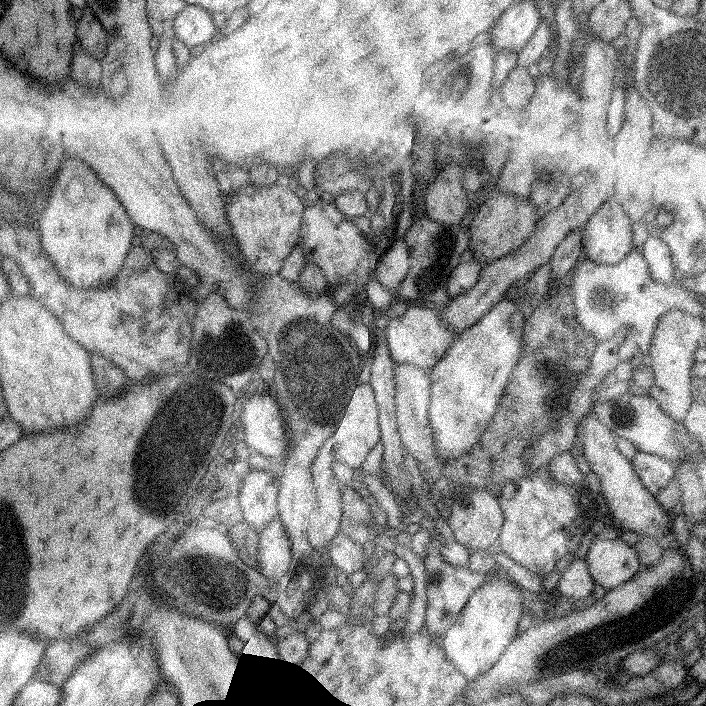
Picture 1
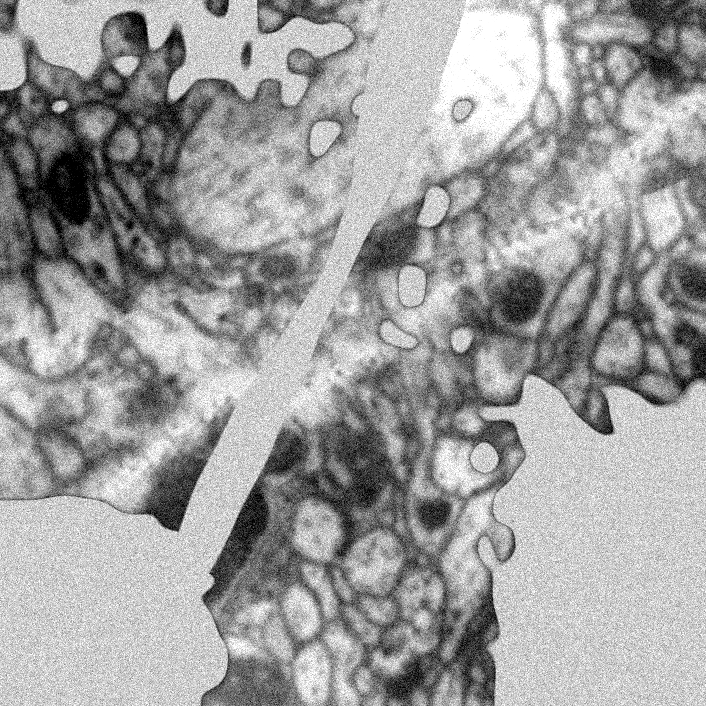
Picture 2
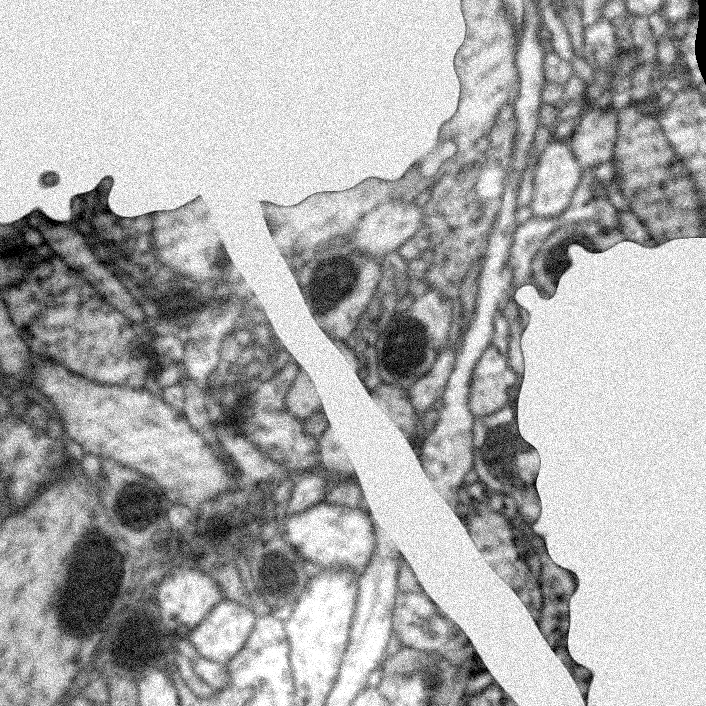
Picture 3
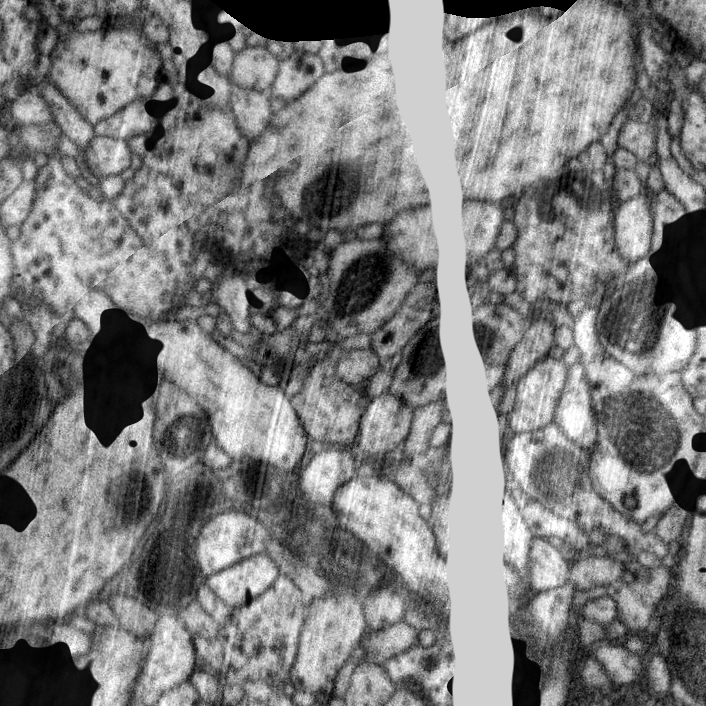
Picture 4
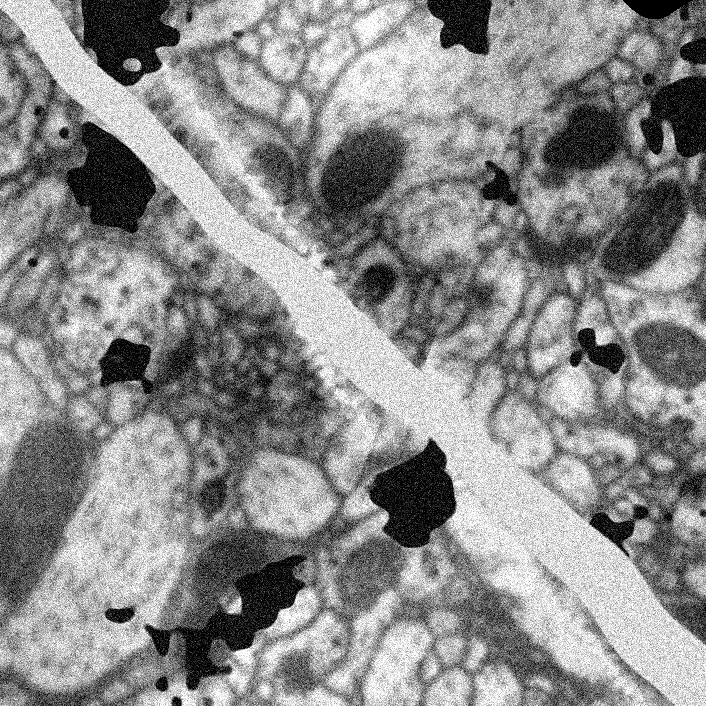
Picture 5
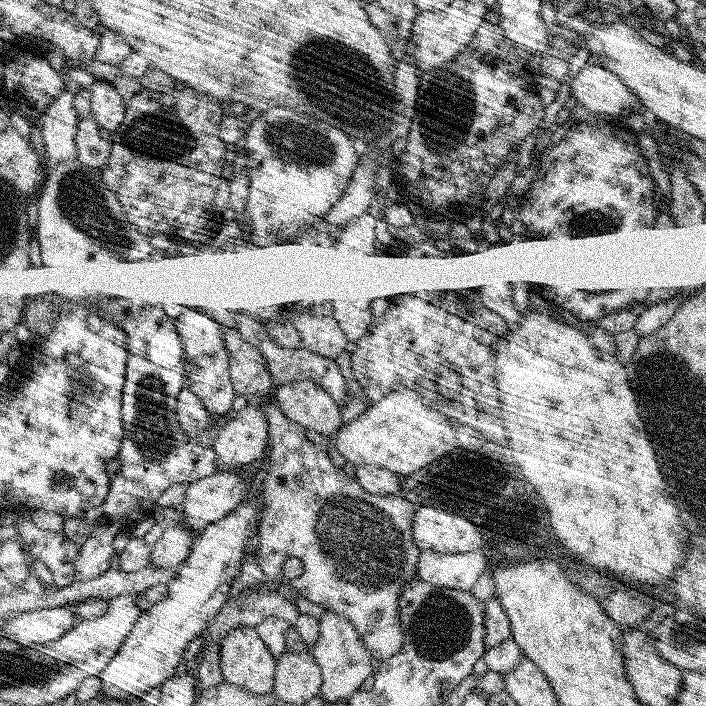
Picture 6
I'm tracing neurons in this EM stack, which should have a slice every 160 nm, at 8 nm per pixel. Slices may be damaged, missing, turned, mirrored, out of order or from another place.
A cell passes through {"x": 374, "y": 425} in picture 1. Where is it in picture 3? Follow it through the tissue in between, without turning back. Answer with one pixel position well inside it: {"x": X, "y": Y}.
{"x": 227, "y": 629}

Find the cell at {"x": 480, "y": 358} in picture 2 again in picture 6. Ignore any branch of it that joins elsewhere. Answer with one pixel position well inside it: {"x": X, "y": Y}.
{"x": 306, "y": 405}

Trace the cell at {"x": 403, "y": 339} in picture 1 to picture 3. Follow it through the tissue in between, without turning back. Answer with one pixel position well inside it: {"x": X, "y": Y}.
{"x": 331, "y": 537}

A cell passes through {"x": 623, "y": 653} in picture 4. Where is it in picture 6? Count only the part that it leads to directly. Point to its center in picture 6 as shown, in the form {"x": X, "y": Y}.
{"x": 40, "y": 628}

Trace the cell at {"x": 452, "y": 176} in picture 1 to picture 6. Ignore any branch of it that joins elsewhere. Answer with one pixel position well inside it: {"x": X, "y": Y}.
{"x": 320, "y": 336}

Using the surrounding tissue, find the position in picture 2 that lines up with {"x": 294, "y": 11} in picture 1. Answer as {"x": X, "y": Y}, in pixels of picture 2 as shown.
{"x": 217, "y": 116}

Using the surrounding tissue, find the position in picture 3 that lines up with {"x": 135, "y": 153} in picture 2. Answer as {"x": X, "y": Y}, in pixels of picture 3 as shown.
{"x": 85, "y": 209}

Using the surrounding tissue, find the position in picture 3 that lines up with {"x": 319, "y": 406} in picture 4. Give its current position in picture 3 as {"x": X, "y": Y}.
{"x": 272, "y": 447}

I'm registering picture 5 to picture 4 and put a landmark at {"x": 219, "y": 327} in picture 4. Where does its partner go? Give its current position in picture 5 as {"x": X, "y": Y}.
{"x": 230, "y": 387}

